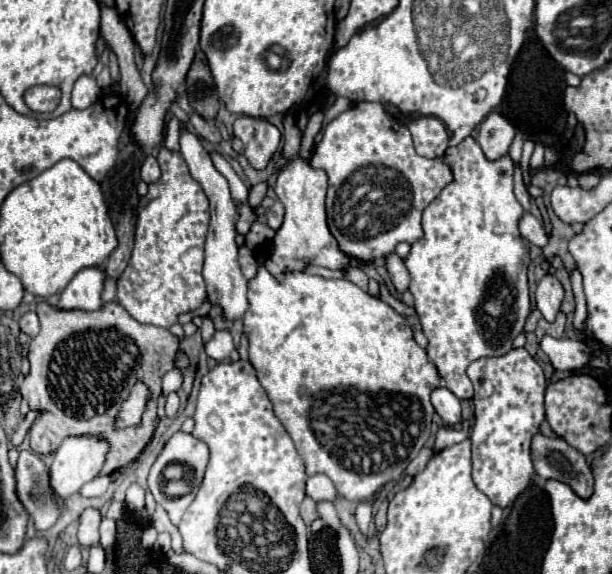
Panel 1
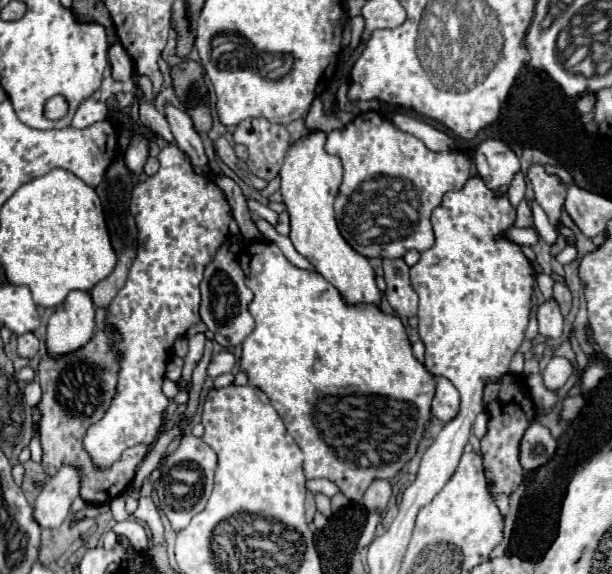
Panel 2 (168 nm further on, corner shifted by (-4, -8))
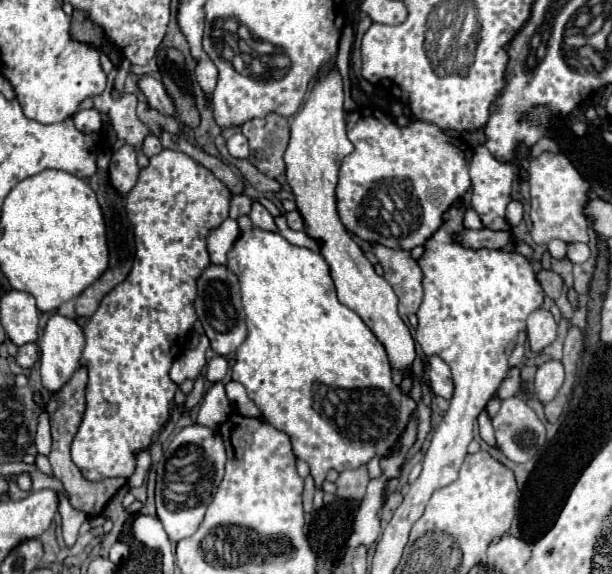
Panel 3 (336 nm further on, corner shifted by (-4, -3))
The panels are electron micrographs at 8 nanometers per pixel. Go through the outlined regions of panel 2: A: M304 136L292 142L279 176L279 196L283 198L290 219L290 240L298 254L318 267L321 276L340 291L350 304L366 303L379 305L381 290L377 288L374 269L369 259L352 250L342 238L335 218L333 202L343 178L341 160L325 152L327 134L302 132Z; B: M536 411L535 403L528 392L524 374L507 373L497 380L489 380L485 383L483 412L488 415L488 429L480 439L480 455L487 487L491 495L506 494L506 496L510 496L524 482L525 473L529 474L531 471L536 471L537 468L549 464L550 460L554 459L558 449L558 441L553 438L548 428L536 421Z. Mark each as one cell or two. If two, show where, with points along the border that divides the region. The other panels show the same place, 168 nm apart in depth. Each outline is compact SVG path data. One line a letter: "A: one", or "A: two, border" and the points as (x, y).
A: one
B: two, border (535, 421), (525, 430), (521, 437), (519, 462), (525, 472)

